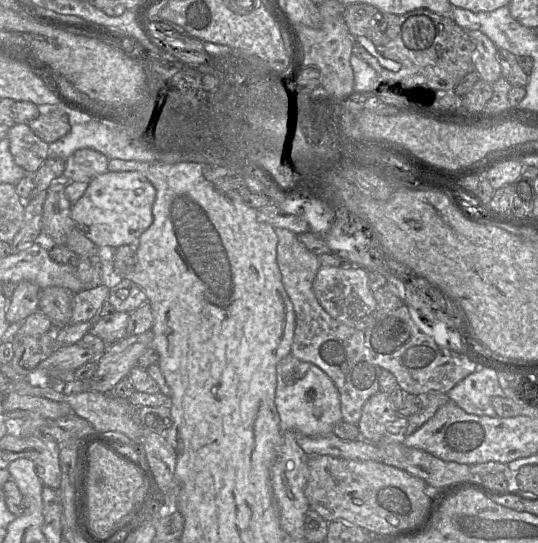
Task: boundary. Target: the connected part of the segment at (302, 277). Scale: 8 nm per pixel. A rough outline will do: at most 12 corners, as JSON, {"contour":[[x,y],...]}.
{"contour":[[276,228],[276,260],[295,313],[291,354],[338,390],[357,425],[381,369],[364,333],[333,319],[313,281],[319,258]]}

